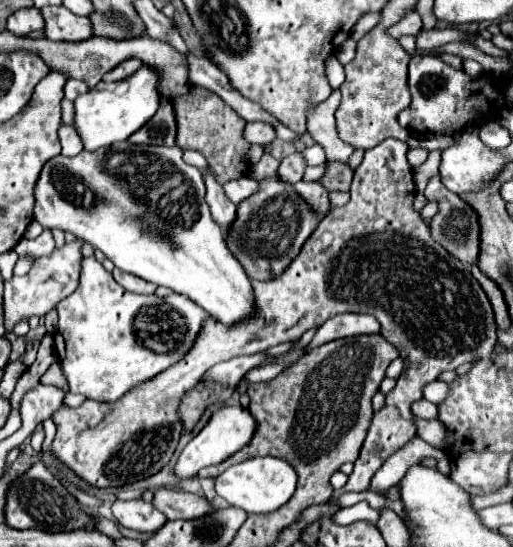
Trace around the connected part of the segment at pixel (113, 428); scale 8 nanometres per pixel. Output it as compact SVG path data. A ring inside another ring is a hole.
M386 139L366 151L360 167L354 171L348 205L332 207L332 211L320 221L314 235L310 235L298 257L292 261L292 265L286 267L284 273L268 281L252 281L254 299L258 301L258 317L250 317L250 321L242 321L242 325L230 327L214 321L214 317L208 317L202 323L198 341L194 341L190 353L186 353L186 357L182 357L178 365L172 365L158 377L136 385L130 393L114 403L96 403L86 399L76 409L62 405L52 415L52 421L56 423L52 455L92 487L122 487L146 479L158 473L172 459L172 453L184 429L178 417L182 397L198 385L198 381L210 367L238 355L252 355L278 343L298 339L310 327L318 327L338 313L370 313L380 321L382 337L386 337L400 351L406 365L404 375L400 375L396 387L386 395L386 405L378 413L374 413L360 457L354 461L354 471L348 479L348 485L334 491L334 497L342 495L344 491L366 491L370 487L374 471L378 471L394 451L404 447L416 435L410 405L422 399L422 387L434 381L442 371L454 371L462 363L472 363L488 357L496 345L496 321L492 305L480 283L472 277L470 267L462 265L462 261L454 259L442 245L438 245L430 237L428 225L420 219L420 213L412 209L416 189L412 167L406 161L406 151L408 145L398 139ZM318 235L332 235L332 243L322 251L318 251Z

